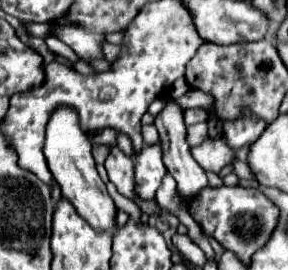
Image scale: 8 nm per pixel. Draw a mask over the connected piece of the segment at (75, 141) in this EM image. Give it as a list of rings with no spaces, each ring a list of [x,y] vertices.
[[[60,104],[50,114],[48,126],[46,126],[46,142],[44,142],[44,156],[48,162],[48,168],[56,182],[62,188],[62,196],[66,196],[78,214],[88,220],[96,230],[108,230],[114,234],[118,230],[116,226],[116,206],[106,192],[106,184],[100,180],[96,172],[96,164],[92,158],[92,144],[86,132],[80,128],[80,116],[72,106]]]

